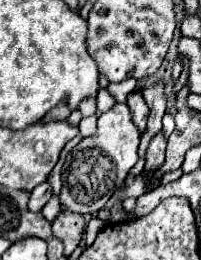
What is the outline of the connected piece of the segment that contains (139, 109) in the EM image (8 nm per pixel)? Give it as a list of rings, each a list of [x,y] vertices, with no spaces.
[[[131,93],[131,95],[127,97],[127,105],[129,105],[129,109],[131,109],[133,123],[135,123],[137,129],[143,133],[143,131],[145,131],[145,125],[147,125],[147,115],[149,115],[145,99],[141,97],[141,93]]]

